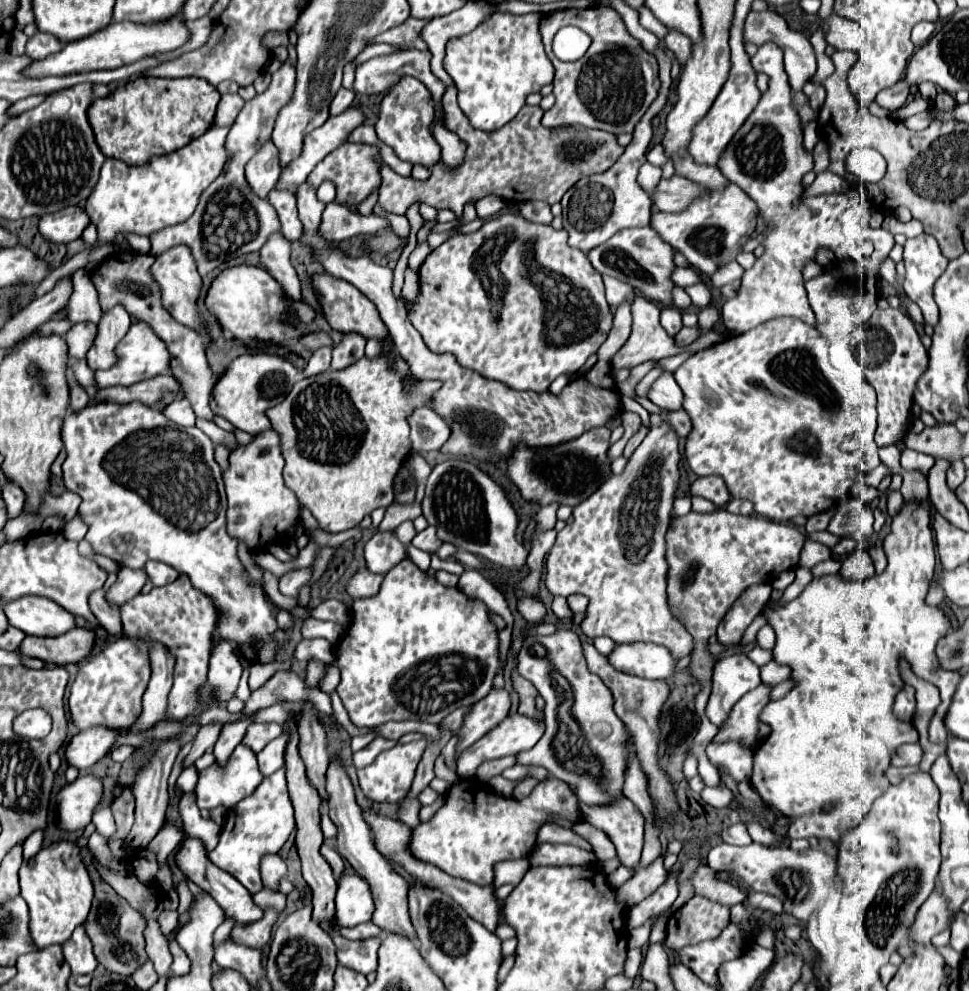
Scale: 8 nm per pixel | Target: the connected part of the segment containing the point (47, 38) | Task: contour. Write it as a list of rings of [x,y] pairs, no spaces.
[[[37,31],[37,33],[27,41],[27,51],[25,51],[25,55],[29,55],[29,57],[35,59],[35,61],[41,61],[41,59],[49,57],[51,53],[61,51],[61,47],[63,47],[63,45],[57,41],[57,37],[49,35],[49,33]]]

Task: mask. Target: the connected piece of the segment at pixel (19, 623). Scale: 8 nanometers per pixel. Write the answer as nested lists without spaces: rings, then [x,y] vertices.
[[[21,597],[5,605],[9,623],[25,635],[57,637],[77,627],[77,617],[45,597]]]

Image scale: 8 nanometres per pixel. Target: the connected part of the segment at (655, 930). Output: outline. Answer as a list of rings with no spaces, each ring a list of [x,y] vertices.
[[[669,916],[661,917],[654,922],[649,937],[650,944],[657,943],[664,940],[666,936],[666,926],[667,926],[668,919]]]

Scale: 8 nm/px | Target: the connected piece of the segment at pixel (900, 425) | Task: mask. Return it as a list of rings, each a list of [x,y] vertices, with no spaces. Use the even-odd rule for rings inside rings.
[[[877,309],[869,323],[863,325],[863,331],[865,337],[857,345],[857,351],[861,351],[859,361],[869,383],[877,391],[879,427],[875,433],[875,443],[877,447],[887,447],[901,441],[911,425],[913,389],[917,387],[921,373],[925,373],[929,359],[911,317],[905,315],[901,309]]]

